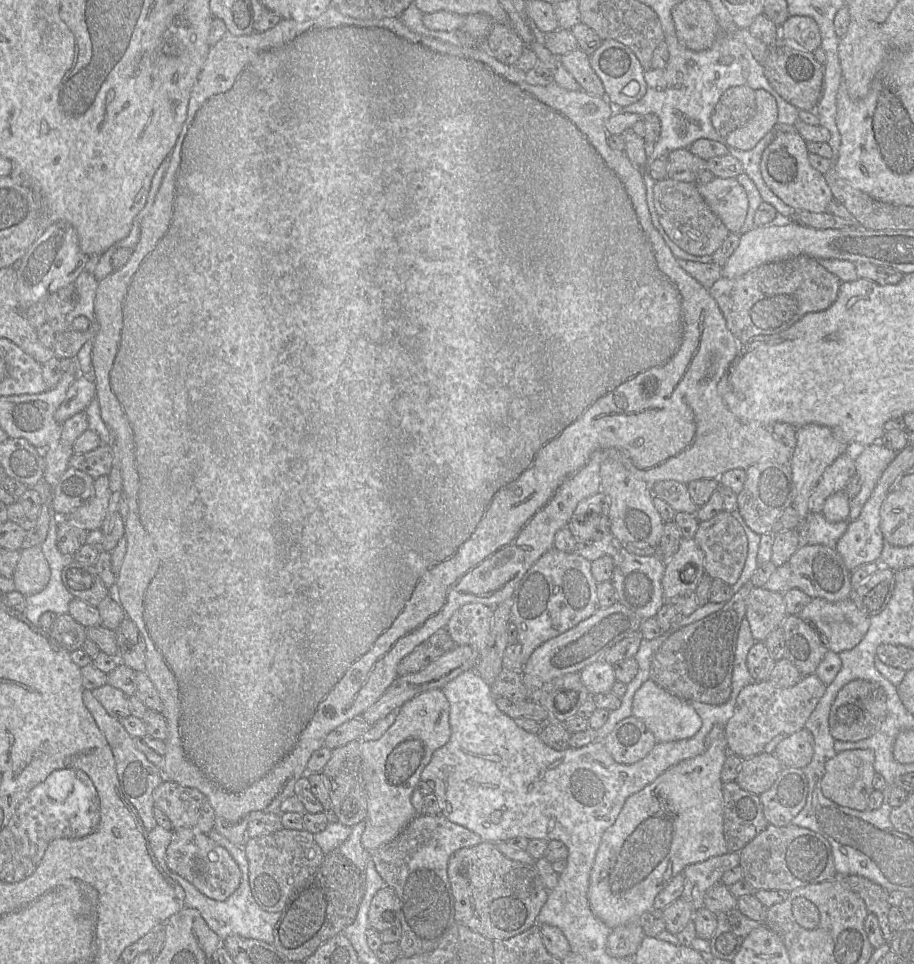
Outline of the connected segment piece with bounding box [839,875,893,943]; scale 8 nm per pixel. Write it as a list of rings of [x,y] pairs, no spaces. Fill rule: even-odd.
[[[859,875],[839,877],[844,885],[863,899],[867,910],[877,916],[884,939],[886,943],[889,943],[893,931],[890,929],[888,922],[888,911],[891,905],[887,901],[887,890],[879,884]]]

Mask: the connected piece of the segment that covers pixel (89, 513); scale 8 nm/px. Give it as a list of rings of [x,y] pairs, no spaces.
[[[108,475],[100,476],[94,480],[93,494],[90,499],[69,515],[59,518],[66,518],[88,532],[100,529],[108,509],[109,500]]]

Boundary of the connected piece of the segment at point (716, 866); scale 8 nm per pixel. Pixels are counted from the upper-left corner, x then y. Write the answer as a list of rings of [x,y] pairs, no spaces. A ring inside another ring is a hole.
[[[728,852],[688,865],[682,872],[684,888],[680,898],[690,902],[696,911],[701,909],[708,889],[721,882],[722,875],[739,864],[739,852]]]

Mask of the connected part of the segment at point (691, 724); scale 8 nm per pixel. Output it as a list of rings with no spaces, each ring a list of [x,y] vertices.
[[[652,679],[646,680],[635,692],[632,715],[644,722],[658,742],[691,738],[699,731],[702,725],[702,720],[691,705],[691,702],[668,693]]]

